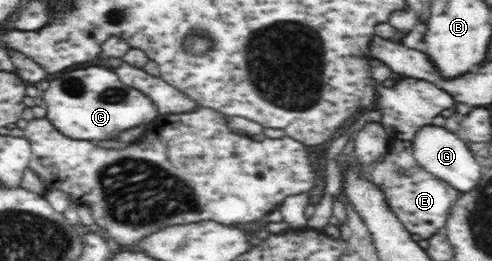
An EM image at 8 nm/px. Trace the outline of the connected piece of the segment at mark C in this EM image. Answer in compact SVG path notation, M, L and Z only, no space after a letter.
M91 66L85 70L71 70L55 74L42 95L46 118L64 136L76 140L109 140L121 132L140 124L151 124L159 115L152 99L136 87L125 85L115 72Z

